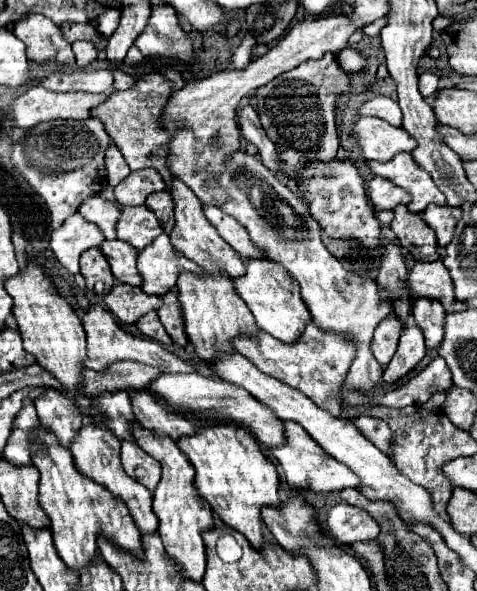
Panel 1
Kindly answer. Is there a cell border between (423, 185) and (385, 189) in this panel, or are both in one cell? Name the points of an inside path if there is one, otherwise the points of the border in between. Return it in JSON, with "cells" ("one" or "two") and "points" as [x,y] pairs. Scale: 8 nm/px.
{"cells":"two","points":[[375,176],[387,178],[387,180],[391,180],[393,184],[397,184],[397,186],[411,194],[411,203],[407,205]]}

